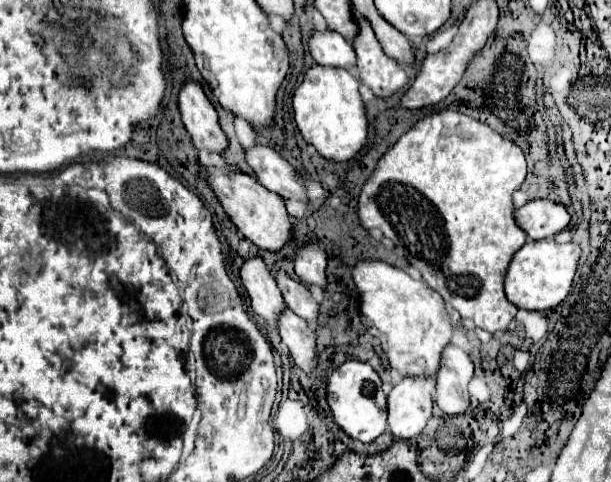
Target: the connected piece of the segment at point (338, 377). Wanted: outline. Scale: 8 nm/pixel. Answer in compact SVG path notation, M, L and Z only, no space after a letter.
M346 361L336 367L326 385L326 401L330 405L334 423L352 439L372 443L386 429L386 395L378 373L362 361Z

